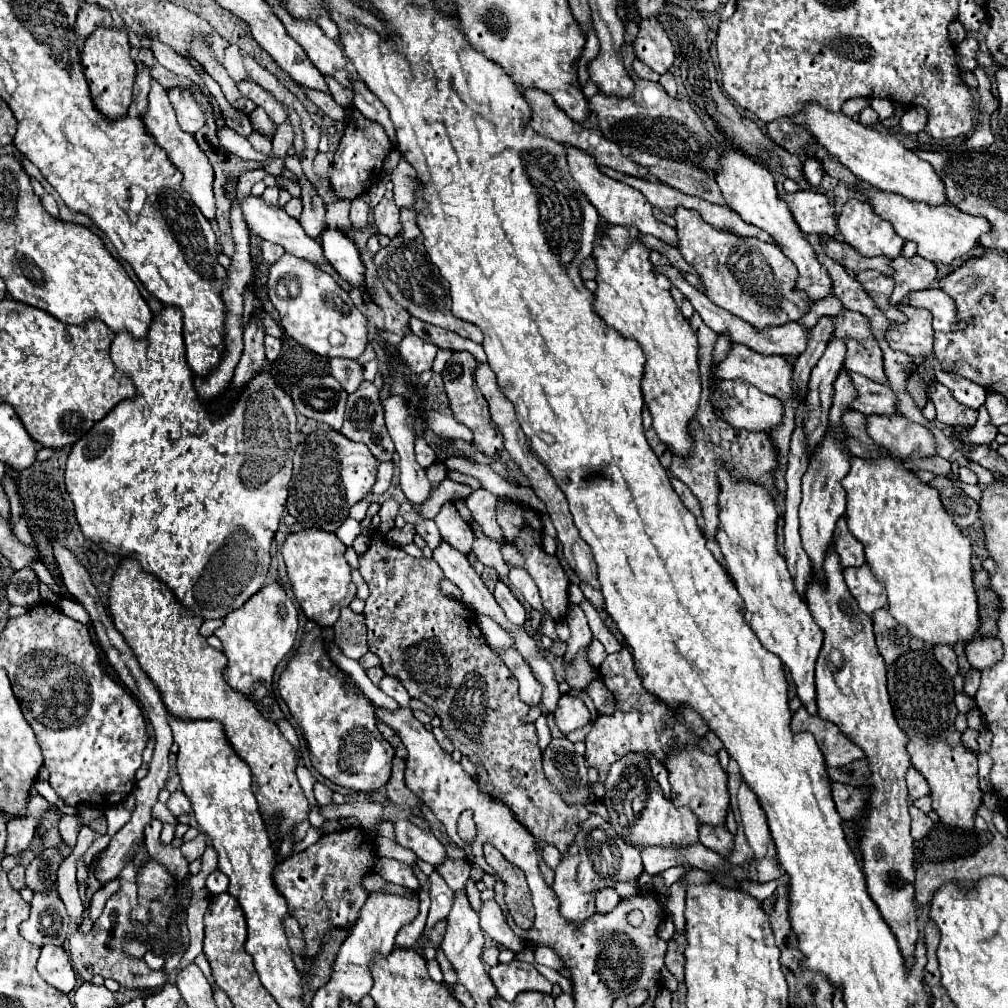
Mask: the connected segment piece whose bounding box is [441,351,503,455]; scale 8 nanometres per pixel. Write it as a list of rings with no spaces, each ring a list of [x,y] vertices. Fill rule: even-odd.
[[[453,351],[451,359],[445,363],[445,369],[441,373],[443,383],[445,383],[445,393],[449,397],[455,419],[473,431],[473,445],[477,449],[481,449],[485,455],[497,455],[497,451],[503,449],[503,439],[495,431],[495,425],[489,419],[489,409],[487,409],[485,397],[481,395],[479,387],[475,385],[475,369],[477,369],[477,363],[469,351]]]

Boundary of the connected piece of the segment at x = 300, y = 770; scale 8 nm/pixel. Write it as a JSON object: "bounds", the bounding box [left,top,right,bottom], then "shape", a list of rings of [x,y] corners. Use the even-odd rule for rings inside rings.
{"bounds":[297,759,317,813],"shape":[[[299,759],[297,761],[297,777],[299,777],[299,783],[301,783],[301,787],[303,787],[303,791],[305,791],[305,795],[307,795],[307,799],[309,799],[309,813],[317,805],[317,801],[315,801],[315,797],[313,797],[313,783],[315,783],[315,777],[307,771],[307,767],[303,765],[303,761]]]}

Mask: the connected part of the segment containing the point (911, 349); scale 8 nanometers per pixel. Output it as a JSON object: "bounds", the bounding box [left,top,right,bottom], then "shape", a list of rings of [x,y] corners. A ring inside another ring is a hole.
{"bounds":[887,303,933,357],"shape":[[[899,303],[897,309],[905,313],[907,321],[887,329],[887,343],[895,351],[903,351],[911,357],[931,357],[933,355],[933,327],[929,323],[929,313]]]}

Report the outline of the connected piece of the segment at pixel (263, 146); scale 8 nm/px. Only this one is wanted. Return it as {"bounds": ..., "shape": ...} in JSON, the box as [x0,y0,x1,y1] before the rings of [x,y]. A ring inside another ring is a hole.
{"bounds":[247,130,272,155],"shape":[[[253,130],[251,135],[247,137],[248,141],[251,143],[253,148],[259,152],[268,155],[272,150],[272,142],[264,134],[258,130]]]}

